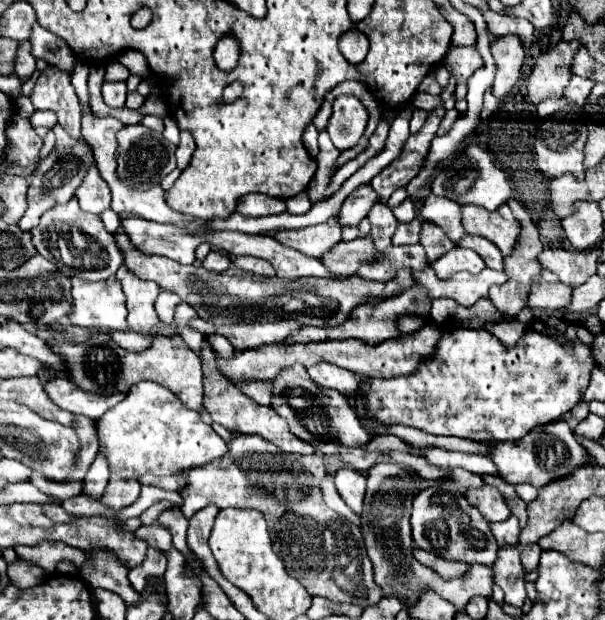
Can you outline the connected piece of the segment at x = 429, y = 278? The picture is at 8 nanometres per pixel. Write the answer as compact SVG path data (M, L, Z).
M432 266L424 270L414 270L412 278L418 286L422 286L430 298L452 298L462 306L474 306L480 298L488 298L488 288L492 284L504 284L506 274L484 268L480 274L456 272L452 278L440 280Z

